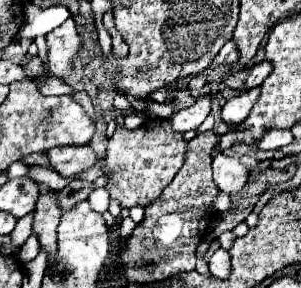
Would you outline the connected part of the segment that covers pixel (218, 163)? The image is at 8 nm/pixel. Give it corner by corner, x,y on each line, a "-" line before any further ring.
219,153
213,159
213,177
223,193
235,195
245,187
249,179
249,169
239,159

